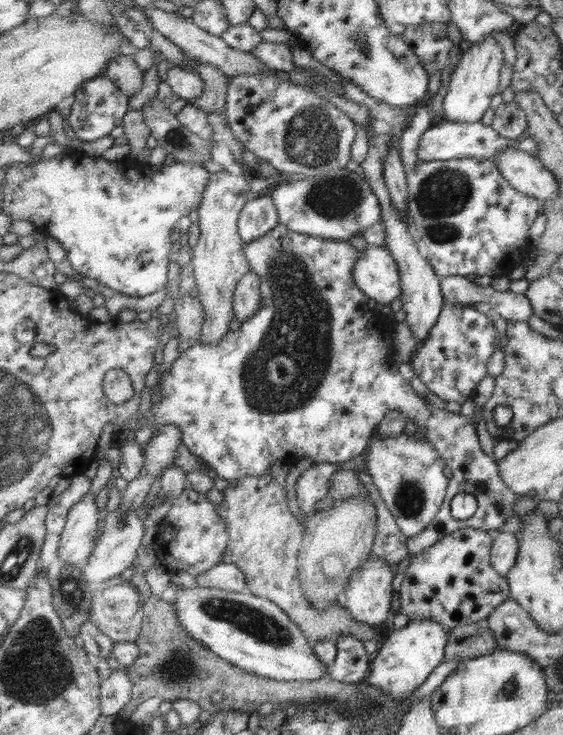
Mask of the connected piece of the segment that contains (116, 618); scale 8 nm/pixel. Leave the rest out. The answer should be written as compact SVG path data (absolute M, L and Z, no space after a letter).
M121 575L111 577L111 580L102 582L94 587L91 622L107 637L116 642L136 642L143 632L145 625L145 601L137 589L129 586L129 580Z

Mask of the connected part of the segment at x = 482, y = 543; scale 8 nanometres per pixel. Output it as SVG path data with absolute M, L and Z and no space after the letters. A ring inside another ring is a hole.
M465 528L410 559L399 590L398 612L411 622L437 621L447 631L488 619L497 607L512 598L508 577L493 568L493 542L487 531Z

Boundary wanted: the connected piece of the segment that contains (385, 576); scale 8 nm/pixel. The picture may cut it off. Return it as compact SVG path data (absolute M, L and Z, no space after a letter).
M373 555L361 566L361 570L354 572L343 594L343 605L349 609L349 612L352 612L351 616L357 622L363 622L363 624L369 624L376 628L389 618L391 602L393 602L393 586L391 584L393 584L394 575L389 562L379 560Z

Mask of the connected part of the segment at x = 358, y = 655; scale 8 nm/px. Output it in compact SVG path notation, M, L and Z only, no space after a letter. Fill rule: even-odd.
M341 635L337 640L338 655L328 665L328 676L333 680L363 685L372 667L372 656L367 654L363 640Z

